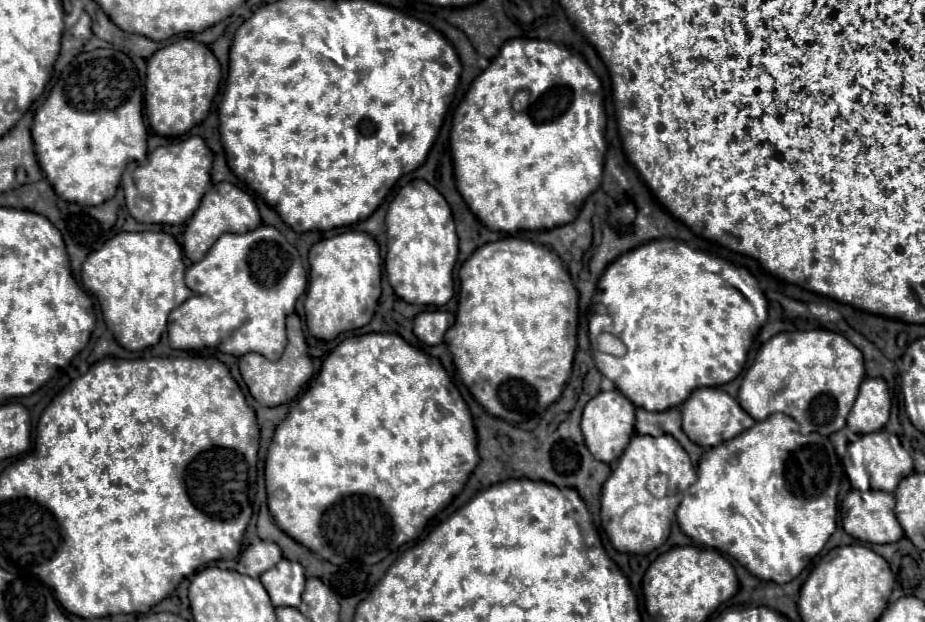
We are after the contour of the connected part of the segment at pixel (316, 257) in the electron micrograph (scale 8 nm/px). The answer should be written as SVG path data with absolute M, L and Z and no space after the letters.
M344 232L320 240L309 252L309 284L306 292L308 332L320 340L366 326L374 316L381 296L382 258L376 240L366 232Z

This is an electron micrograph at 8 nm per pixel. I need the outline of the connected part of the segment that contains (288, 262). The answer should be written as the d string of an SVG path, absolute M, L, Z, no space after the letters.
M260 224L246 234L222 234L208 254L186 270L186 286L198 292L196 304L180 304L168 316L167 334L174 350L218 350L232 356L242 356L248 352L262 354L264 358L280 358L286 348L286 328L284 320L294 312L298 296L306 290L308 278L302 266L298 250L274 228Z

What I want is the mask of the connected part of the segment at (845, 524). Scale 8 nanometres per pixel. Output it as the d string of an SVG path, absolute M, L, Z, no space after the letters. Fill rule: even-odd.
M851 490L846 494L844 502L841 504L842 528L850 536L862 540L862 542L872 542L872 544L892 544L904 536L902 526L896 520L894 514L895 498L888 492L860 492ZM880 500L880 506L874 502Z

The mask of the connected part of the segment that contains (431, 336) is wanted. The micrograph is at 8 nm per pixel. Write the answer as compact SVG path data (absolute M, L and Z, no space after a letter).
M428 310L420 312L414 318L414 334L424 344L440 344L444 340L446 330L454 324L454 314L446 310Z

